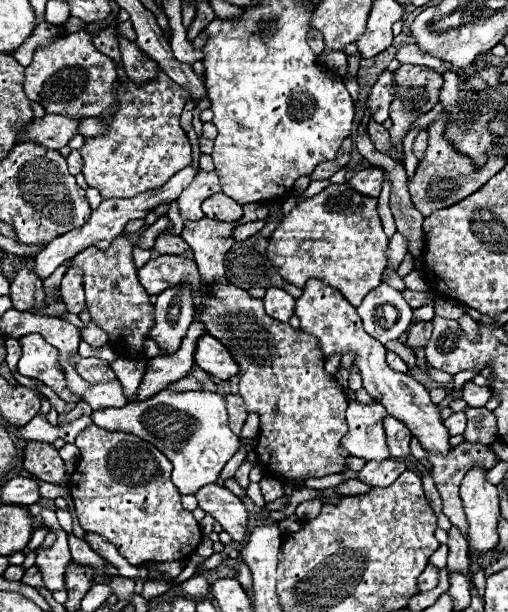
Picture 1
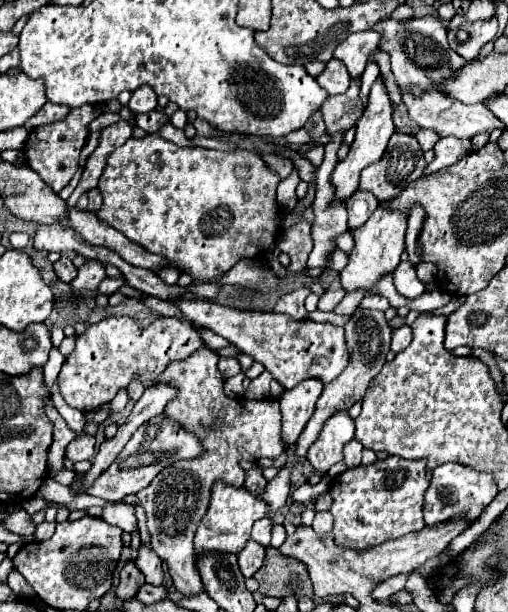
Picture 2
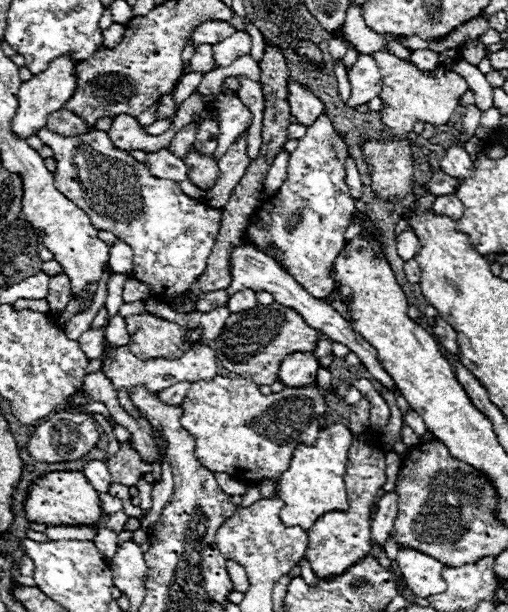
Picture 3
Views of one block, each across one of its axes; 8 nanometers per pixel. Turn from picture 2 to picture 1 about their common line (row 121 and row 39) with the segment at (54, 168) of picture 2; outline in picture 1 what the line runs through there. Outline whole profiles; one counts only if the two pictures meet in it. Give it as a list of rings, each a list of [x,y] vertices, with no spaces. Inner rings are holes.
[[[72,32],[56,42],[52,42],[48,48],[38,48],[34,52],[32,64],[26,66],[26,80],[24,80],[24,92],[32,102],[38,102],[48,114],[62,114],[68,118],[92,118],[100,116],[106,110],[118,110],[118,92],[114,90],[118,82],[118,70],[112,58],[96,50],[92,44],[92,36],[88,32]]]

